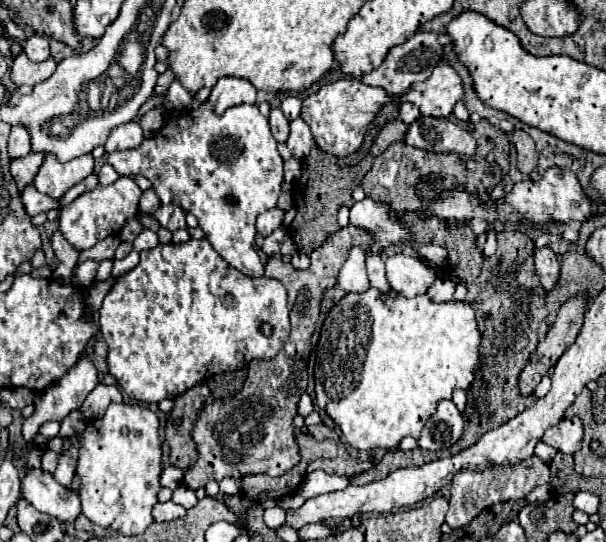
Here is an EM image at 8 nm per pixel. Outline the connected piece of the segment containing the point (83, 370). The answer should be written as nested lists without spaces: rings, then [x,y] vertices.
[[[89,344],[89,348],[87,348],[87,354],[61,378],[61,384],[57,384],[57,388],[49,388],[49,392],[39,392],[37,396],[35,396],[35,412],[33,412],[33,416],[29,416],[27,420],[25,420],[25,424],[23,424],[23,438],[27,440],[27,442],[31,442],[33,438],[35,438],[35,434],[39,432],[39,428],[45,424],[45,422],[53,422],[53,420],[57,420],[57,422],[61,422],[71,410],[79,410],[81,408],[81,404],[85,402],[85,398],[87,398],[87,394],[99,384],[99,380],[97,380],[97,370],[93,368],[93,364],[91,364],[91,360],[89,360],[89,354],[91,354],[91,344]]]

